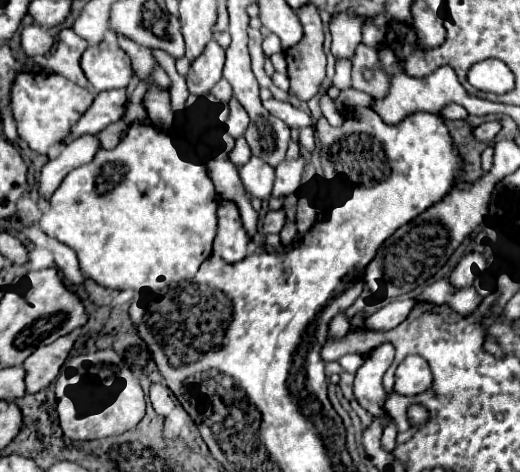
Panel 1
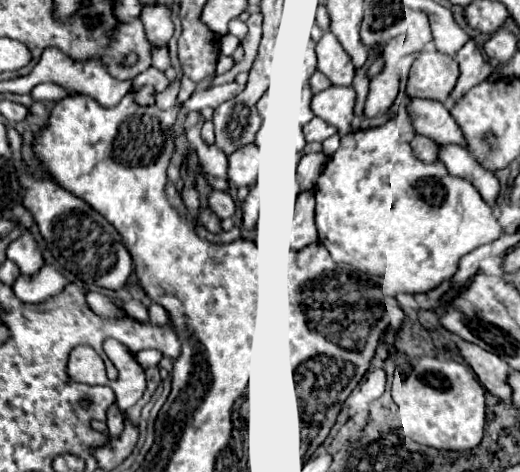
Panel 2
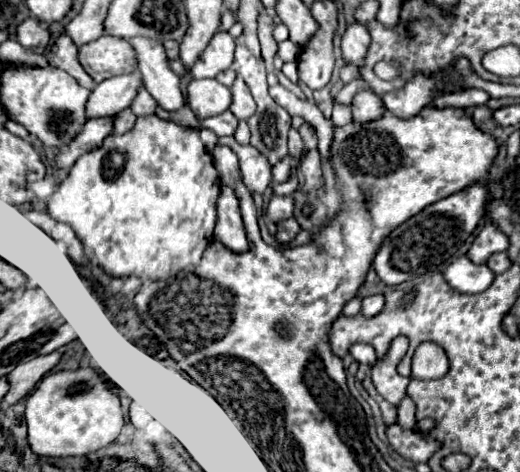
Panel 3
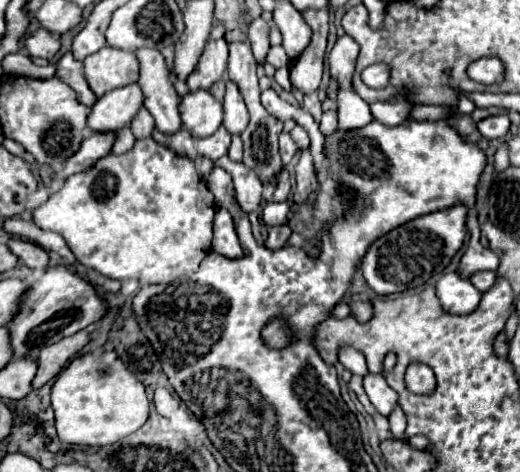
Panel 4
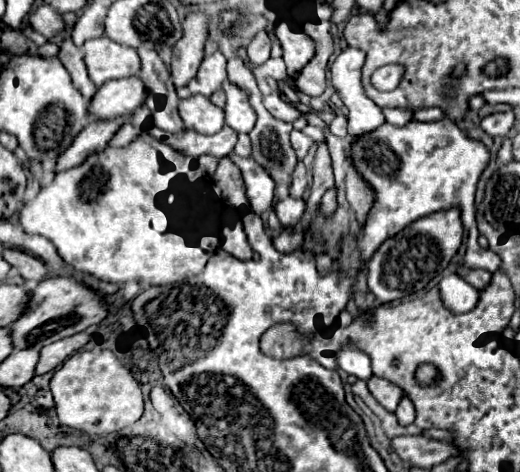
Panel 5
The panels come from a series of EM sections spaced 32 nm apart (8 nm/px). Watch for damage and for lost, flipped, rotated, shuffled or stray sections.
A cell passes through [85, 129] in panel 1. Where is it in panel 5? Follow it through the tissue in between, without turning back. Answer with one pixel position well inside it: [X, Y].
[116, 100]

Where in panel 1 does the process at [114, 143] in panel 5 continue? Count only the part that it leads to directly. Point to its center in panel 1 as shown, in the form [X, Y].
[111, 136]

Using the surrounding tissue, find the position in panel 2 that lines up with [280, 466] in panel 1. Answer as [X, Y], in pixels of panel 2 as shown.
[215, 460]

